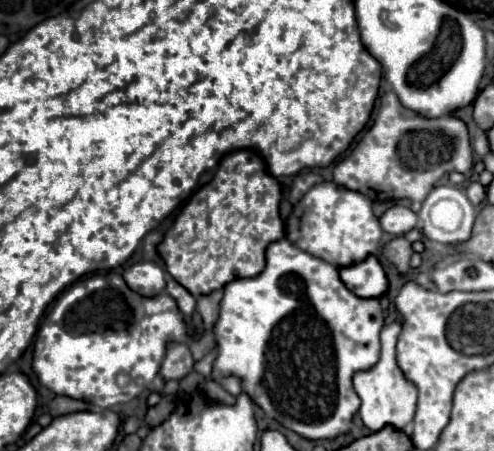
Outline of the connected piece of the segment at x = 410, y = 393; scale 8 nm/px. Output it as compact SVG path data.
M393 321L383 327L381 331L381 359L375 367L361 371L353 377L355 391L361 399L361 409L359 415L371 431L379 431L385 425L393 425L397 429L405 429L407 423L413 421L415 417L415 403L417 403L417 387L405 379L403 371L397 365L397 339L401 333L401 321Z

